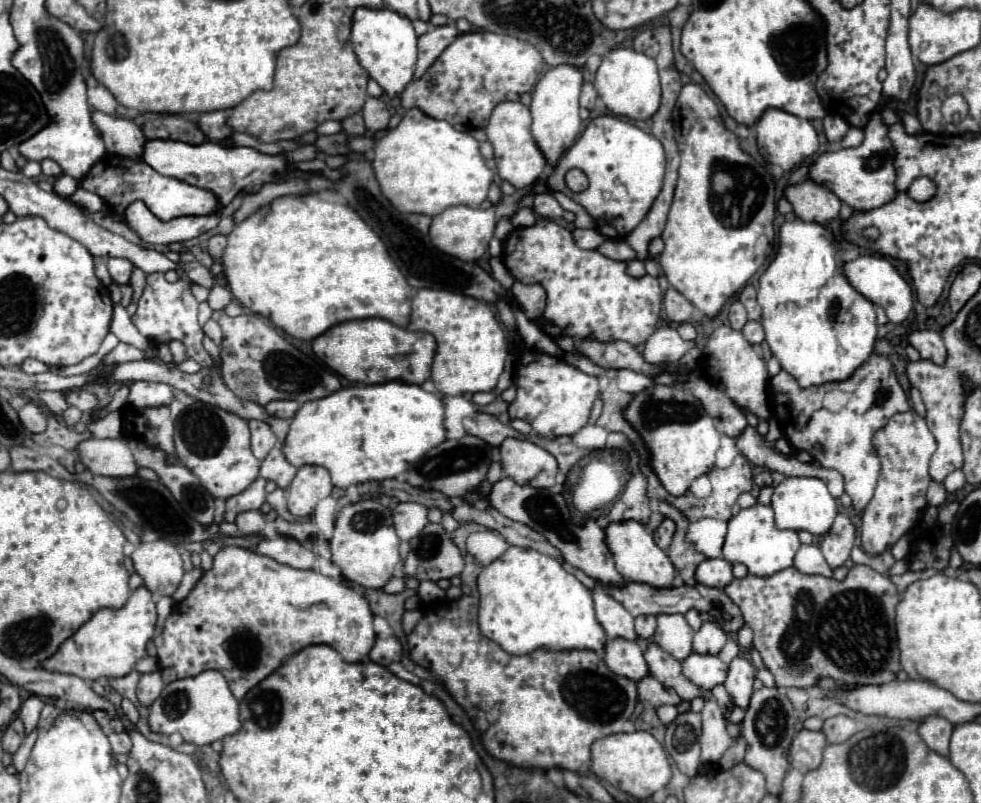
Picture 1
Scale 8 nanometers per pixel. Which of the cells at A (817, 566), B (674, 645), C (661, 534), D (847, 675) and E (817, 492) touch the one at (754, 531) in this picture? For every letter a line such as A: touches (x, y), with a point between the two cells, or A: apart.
A: touches (795, 554)
B: apart
C: apart
D: touches (770, 575)
E: touches (775, 522)

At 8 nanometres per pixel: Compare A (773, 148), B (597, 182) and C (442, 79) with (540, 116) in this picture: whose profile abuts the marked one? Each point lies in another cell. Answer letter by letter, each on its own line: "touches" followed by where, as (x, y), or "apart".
A: apart
B: touches (567, 150)
C: touches (535, 83)

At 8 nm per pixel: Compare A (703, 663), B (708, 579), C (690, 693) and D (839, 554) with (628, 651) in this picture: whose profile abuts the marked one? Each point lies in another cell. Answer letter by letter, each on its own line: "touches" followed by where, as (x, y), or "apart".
A: apart
B: apart
C: touches (646, 663)
D: apart

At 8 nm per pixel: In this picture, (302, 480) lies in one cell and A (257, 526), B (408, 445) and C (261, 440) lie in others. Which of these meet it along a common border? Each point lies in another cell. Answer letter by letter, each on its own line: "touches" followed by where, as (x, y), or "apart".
A: apart
B: touches (325, 469)
C: apart

